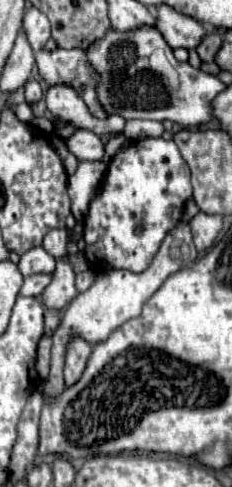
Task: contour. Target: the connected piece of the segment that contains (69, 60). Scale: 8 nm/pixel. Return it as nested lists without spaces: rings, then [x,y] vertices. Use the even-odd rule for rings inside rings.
[[[40,50],[36,52],[36,64],[40,74],[48,84],[70,84],[84,98],[90,112],[98,118],[106,118],[96,100],[96,80],[98,74],[86,60],[82,50]]]

